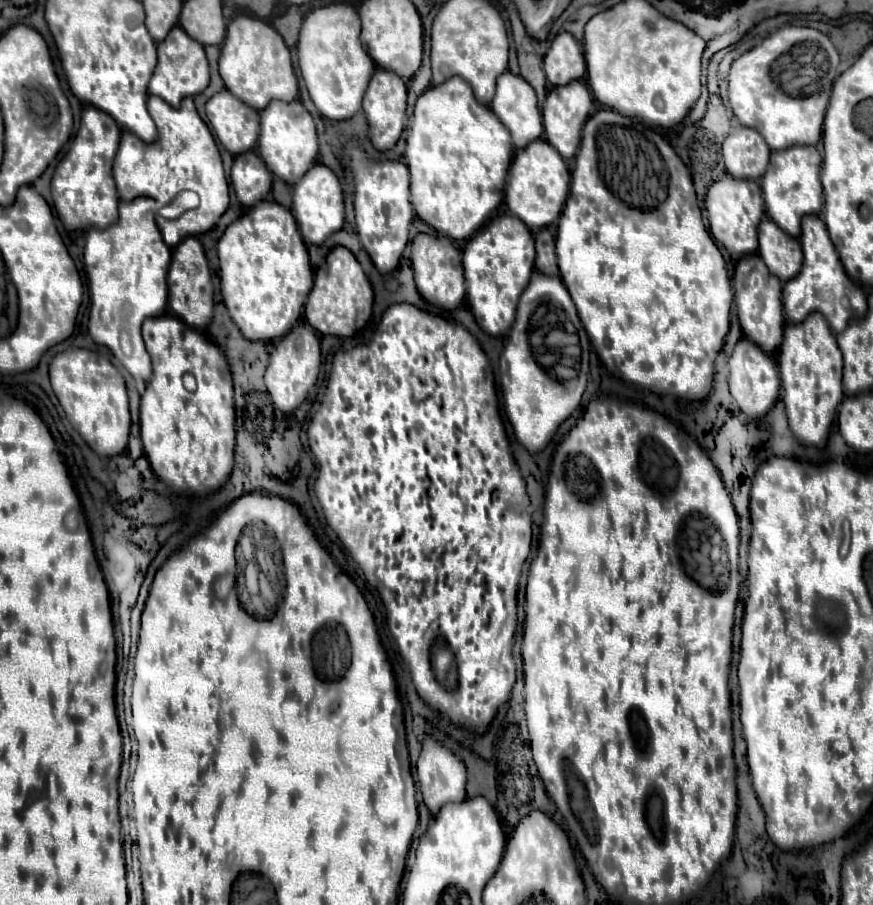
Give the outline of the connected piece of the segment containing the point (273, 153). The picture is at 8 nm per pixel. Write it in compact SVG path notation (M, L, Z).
M301 100L293 102L269 102L261 114L261 134L257 142L257 150L265 160L267 168L285 180L287 184L295 184L309 168L315 164L317 148L317 130L311 114L305 110Z

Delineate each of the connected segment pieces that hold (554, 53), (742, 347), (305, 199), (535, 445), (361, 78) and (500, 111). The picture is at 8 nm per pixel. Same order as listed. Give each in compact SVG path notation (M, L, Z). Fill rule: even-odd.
M559 32L543 58L543 70L555 86L583 78L585 58L581 44L569 32Z
M741 338L729 356L729 392L739 408L753 418L765 416L779 396L779 386L779 372L771 356L767 356L755 342L749 342L749 338Z
M315 164L313 170L309 170L309 174L305 174L305 178L297 182L297 186L293 186L293 216L307 244L323 244L329 234L343 228L343 190L337 176L325 164Z
M535 272L519 300L517 320L499 360L505 412L515 438L529 452L543 450L561 422L579 408L589 376L589 346L589 336L561 278Z
M345 2L317 6L303 18L297 40L299 70L313 104L323 116L331 120L345 120L361 112L361 98L375 66L369 54L361 50L359 36L361 20L357 18L357 10Z
M505 72L497 78L495 98L491 102L497 118L509 128L515 148L525 148L529 142L541 138L543 122L533 86L521 76Z

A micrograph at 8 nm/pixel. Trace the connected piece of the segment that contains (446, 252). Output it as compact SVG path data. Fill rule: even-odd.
M417 234L411 250L411 264L415 272L415 284L419 294L431 304L439 304L447 310L455 310L465 298L465 276L461 270L459 250L453 246L451 238Z

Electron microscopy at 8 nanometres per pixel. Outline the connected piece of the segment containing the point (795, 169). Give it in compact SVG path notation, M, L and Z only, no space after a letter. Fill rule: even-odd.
M793 146L783 152L771 154L769 170L763 176L763 200L767 216L793 238L801 232L801 218L805 214L817 214L823 206L823 186L819 180L821 154L815 146Z

